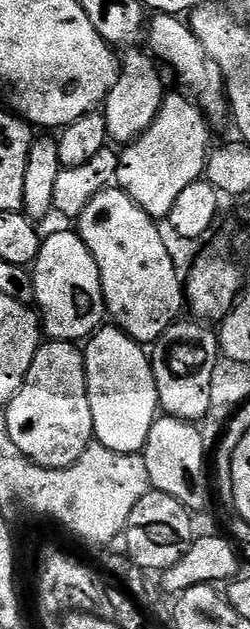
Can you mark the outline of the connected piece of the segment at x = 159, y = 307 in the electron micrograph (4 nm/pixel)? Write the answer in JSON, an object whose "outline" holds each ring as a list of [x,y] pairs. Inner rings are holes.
{"outline":[[[118,186],[106,187],[85,209],[79,214],[77,220],[77,234],[81,241],[93,253],[93,261],[97,261],[97,269],[103,286],[103,302],[108,316],[113,318],[114,326],[122,329],[130,339],[140,345],[156,343],[169,329],[172,323],[180,318],[185,311],[185,287],[181,282],[181,271],[175,268],[175,259],[159,232],[160,224],[146,215],[146,213],[133,202],[126,193],[120,191]]]}

